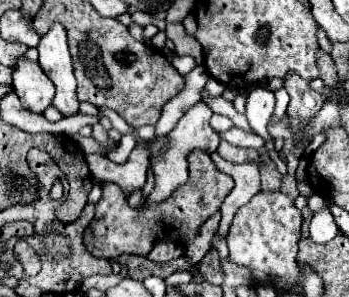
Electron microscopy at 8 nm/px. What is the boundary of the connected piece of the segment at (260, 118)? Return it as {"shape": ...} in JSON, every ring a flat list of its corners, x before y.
{"shape":[[255,87,255,93,249,93,247,107,245,107,247,121,253,127,253,131,263,137,265,147,268,147,270,159,276,164,278,171,285,176,287,166,279,157,278,152,275,151,274,140,267,131,267,123,273,115,273,109,275,109,275,97,273,97,271,91,267,91,263,87]]}

